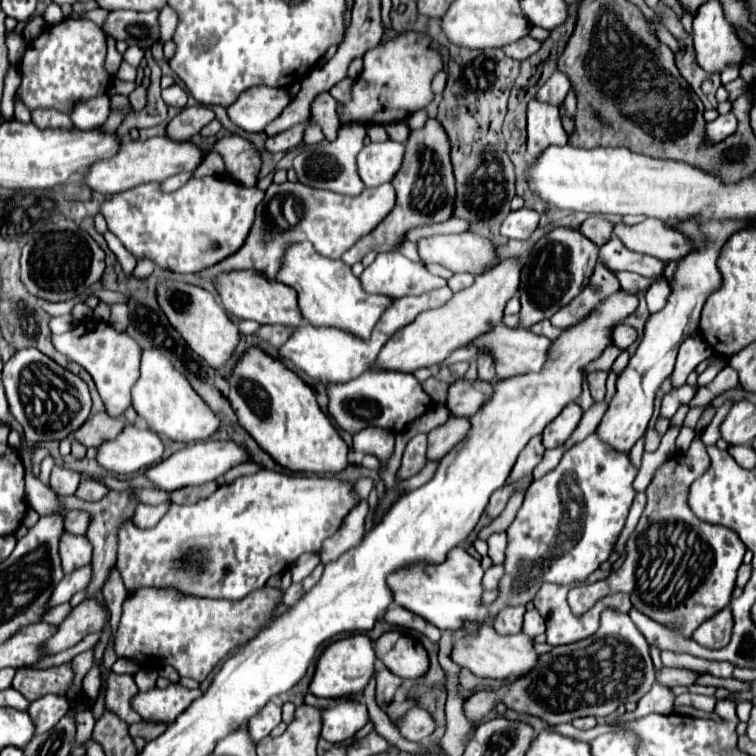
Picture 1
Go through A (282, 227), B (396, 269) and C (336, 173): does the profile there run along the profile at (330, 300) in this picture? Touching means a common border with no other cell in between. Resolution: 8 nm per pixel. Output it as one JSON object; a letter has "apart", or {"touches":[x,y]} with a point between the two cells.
{"A":{"touches":[313,247]},"B":{"touches":[372,293]},"C":"apart"}

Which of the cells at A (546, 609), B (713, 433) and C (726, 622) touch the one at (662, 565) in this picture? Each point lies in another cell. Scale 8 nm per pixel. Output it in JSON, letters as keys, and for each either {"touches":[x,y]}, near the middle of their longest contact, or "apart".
{"A":{"touches":[569,604]},"B":{"touches":[701,441]},"C":{"touches":[707,619]}}

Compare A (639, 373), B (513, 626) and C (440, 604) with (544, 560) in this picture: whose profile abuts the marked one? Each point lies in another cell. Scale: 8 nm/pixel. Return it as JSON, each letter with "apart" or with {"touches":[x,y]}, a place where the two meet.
{"A":{"touches":[608,445]},"B":{"touches":[506,607]},"C":{"touches":[475,620]}}

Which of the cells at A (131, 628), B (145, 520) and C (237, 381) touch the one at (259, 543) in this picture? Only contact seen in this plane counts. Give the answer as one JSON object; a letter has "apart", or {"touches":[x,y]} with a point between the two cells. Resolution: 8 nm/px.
{"A":{"touches":[197,595]},"B":{"touches":[154,525]},"C":{"touches":[312,474]}}

